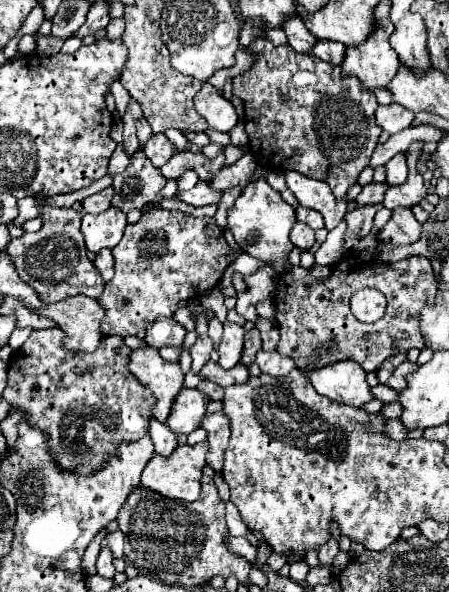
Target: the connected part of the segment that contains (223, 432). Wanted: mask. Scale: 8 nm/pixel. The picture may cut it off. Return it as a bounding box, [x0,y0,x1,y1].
[200,411,230,473]

